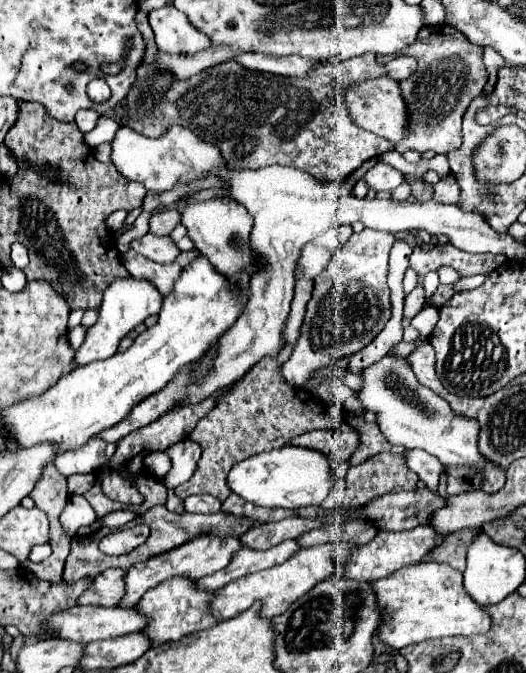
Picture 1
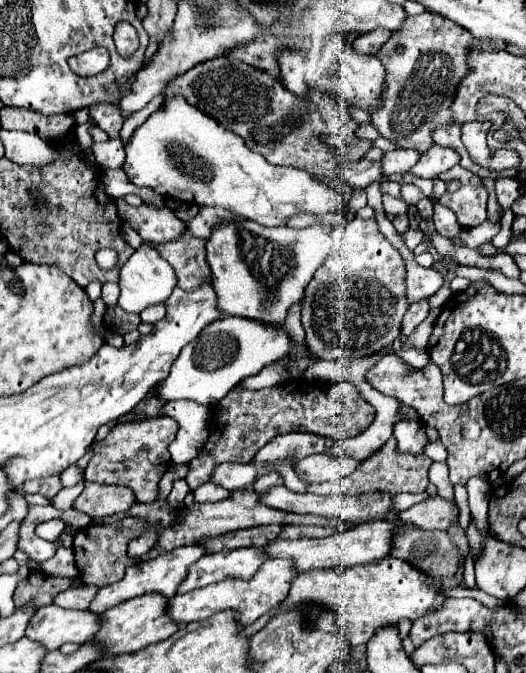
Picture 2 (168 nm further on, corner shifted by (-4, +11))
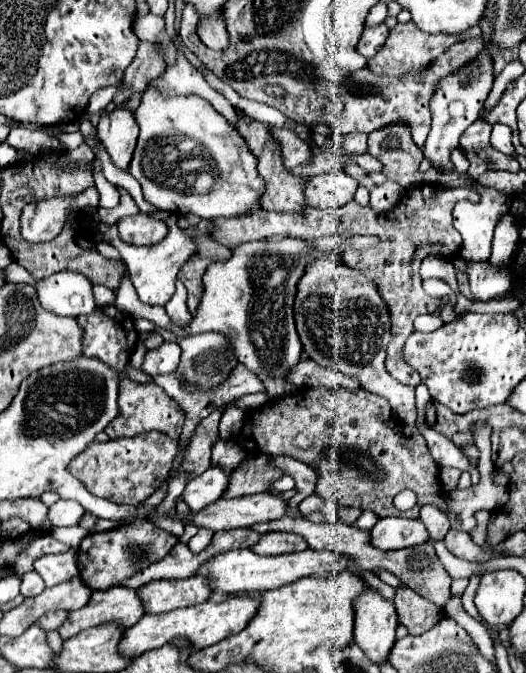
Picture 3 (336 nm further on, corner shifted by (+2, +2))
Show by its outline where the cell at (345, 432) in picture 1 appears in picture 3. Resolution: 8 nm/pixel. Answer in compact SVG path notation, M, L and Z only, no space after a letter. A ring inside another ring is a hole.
M259 455L253 459L245 459L241 467L237 467L229 475L229 485L223 493L225 499L245 497L253 493L267 491L275 479L279 479L283 471L279 471L275 465L271 465L271 459L267 455Z

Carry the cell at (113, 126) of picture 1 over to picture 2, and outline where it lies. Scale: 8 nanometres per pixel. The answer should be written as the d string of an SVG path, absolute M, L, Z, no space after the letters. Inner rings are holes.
M85 122L85 124L75 126L75 138L77 138L77 142L79 142L83 148L91 148L93 142L95 142L93 136L91 136L91 128L93 128L91 122Z

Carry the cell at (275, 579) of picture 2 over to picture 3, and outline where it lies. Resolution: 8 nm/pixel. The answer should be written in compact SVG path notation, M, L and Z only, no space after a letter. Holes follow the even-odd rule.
M229 597L225 603L213 603L213 601L205 601L201 605L195 605L195 609L177 609L173 613L163 613L163 615L143 615L133 627L129 627L119 645L117 651L125 657L137 657L149 649L157 649L163 647L165 643L173 641L175 637L183 637L191 643L193 649L203 649L209 645L219 643L225 637L231 637L235 633L239 633L245 623L249 623L249 619L253 617L253 611L257 611L257 601L253 597Z

